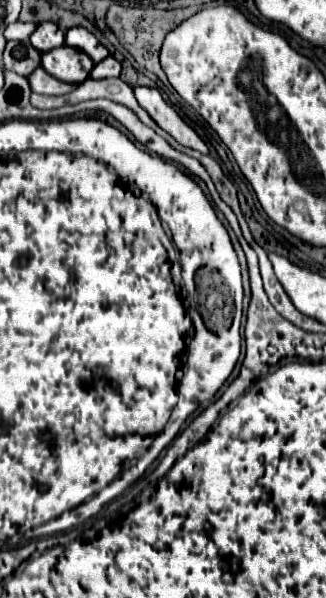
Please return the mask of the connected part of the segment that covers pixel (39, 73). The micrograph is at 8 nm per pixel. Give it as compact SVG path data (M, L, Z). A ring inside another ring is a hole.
M38 66L30 76L28 76L30 88L36 94L48 94L48 96L64 96L76 88L76 84L62 82L54 76L50 76L42 66Z

